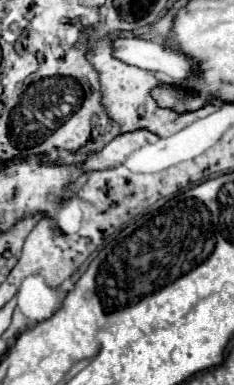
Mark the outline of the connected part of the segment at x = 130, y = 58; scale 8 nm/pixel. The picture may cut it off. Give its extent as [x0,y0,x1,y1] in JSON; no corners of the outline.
[111,34,195,82]

